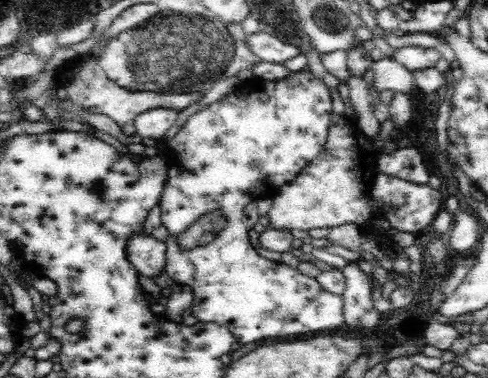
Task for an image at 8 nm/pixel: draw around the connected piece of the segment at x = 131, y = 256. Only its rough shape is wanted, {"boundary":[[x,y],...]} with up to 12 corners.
{"boundary":[[150,233],[126,241],[126,259],[140,275],[164,270],[165,243]]}

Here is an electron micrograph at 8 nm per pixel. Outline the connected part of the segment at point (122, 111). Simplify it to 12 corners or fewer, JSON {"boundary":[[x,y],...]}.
{"boundary":[[98,55],[54,70],[58,92],[126,135],[153,108],[180,112],[204,92],[129,91],[111,81]]}

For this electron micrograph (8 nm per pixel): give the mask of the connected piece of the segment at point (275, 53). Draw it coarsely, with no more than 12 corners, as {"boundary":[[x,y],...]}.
{"boundary":[[270,32],[245,34],[243,43],[264,62],[283,63],[300,48]]}

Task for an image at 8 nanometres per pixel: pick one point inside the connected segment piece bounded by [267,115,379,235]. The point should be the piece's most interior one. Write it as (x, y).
(333, 189)

